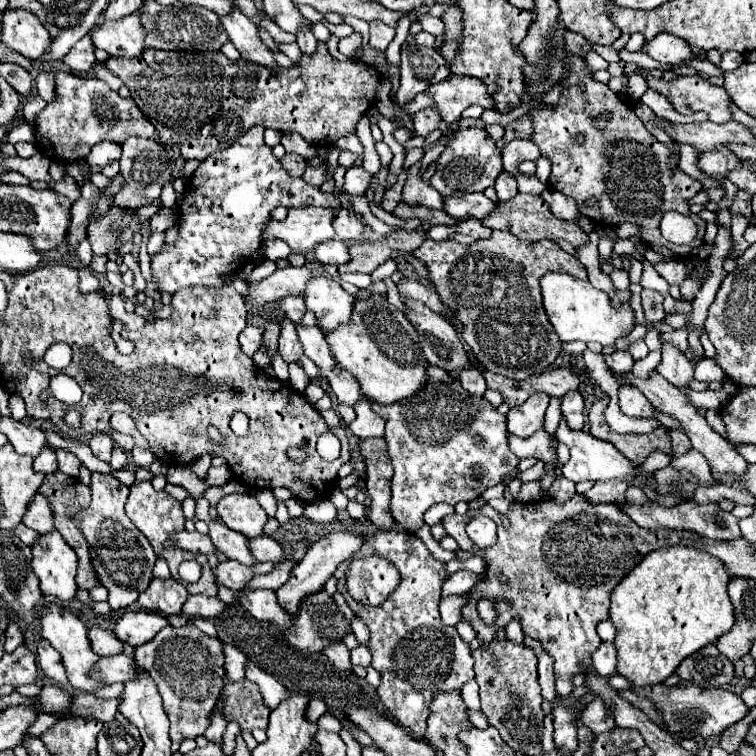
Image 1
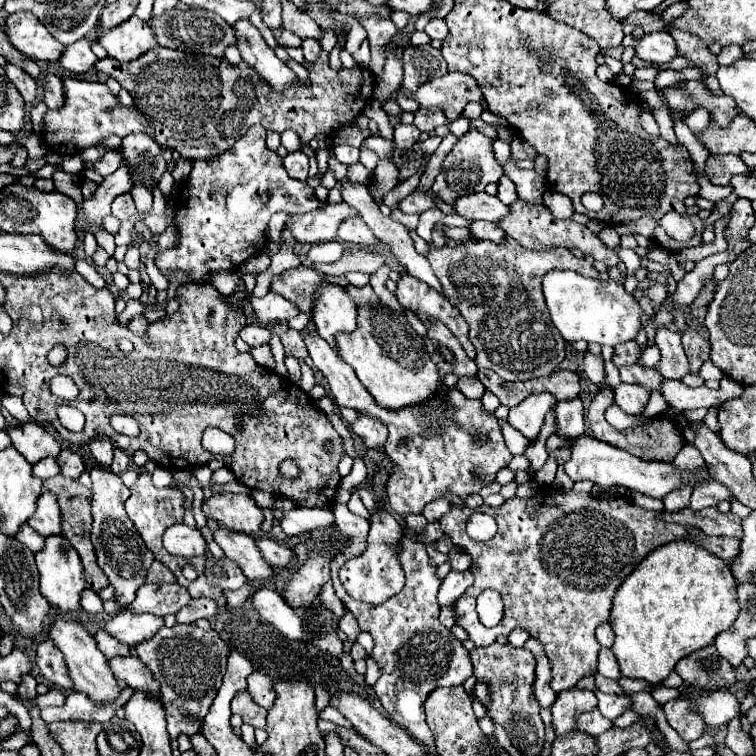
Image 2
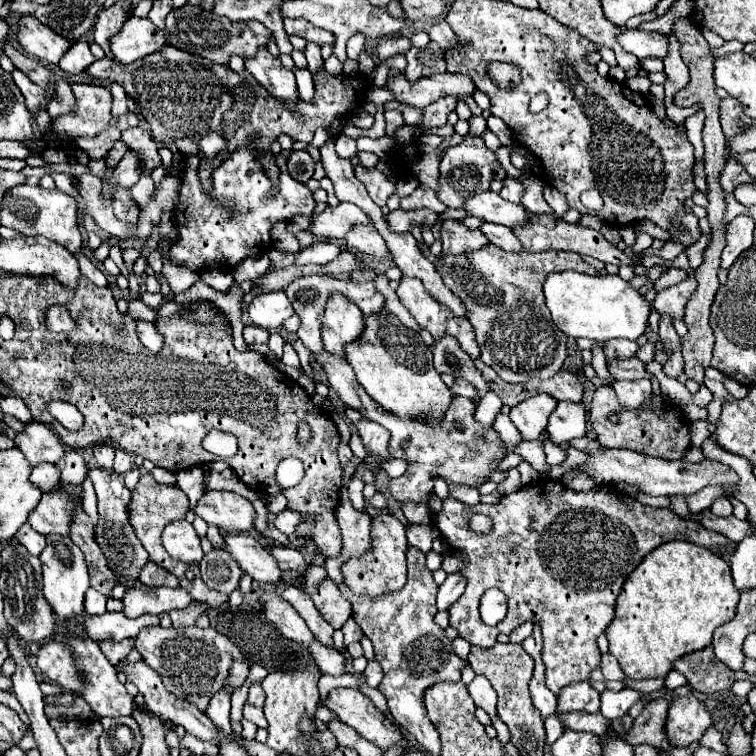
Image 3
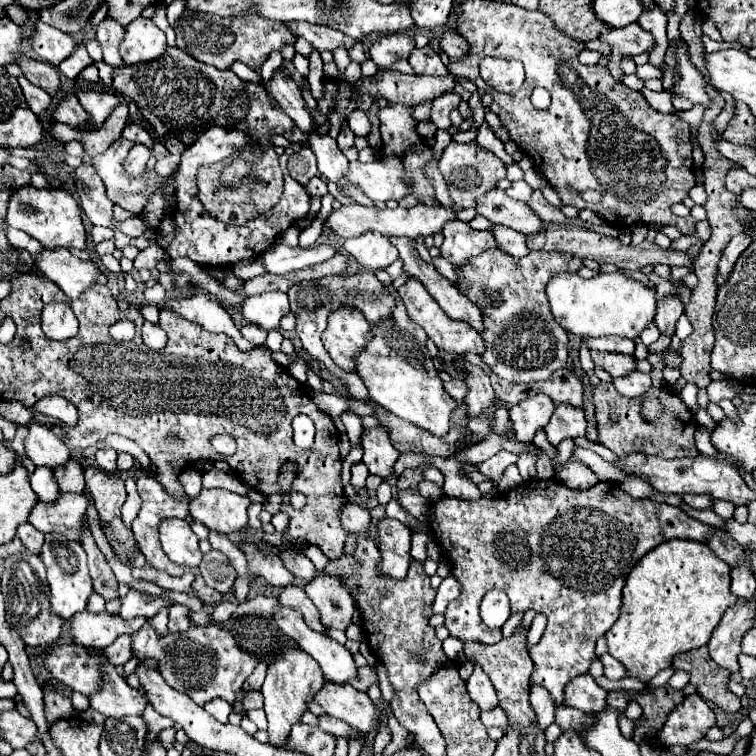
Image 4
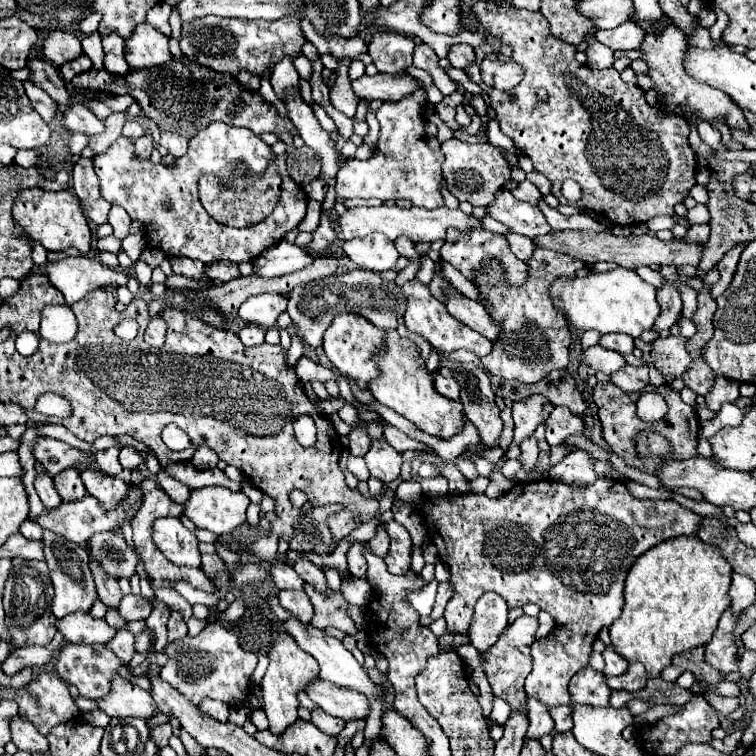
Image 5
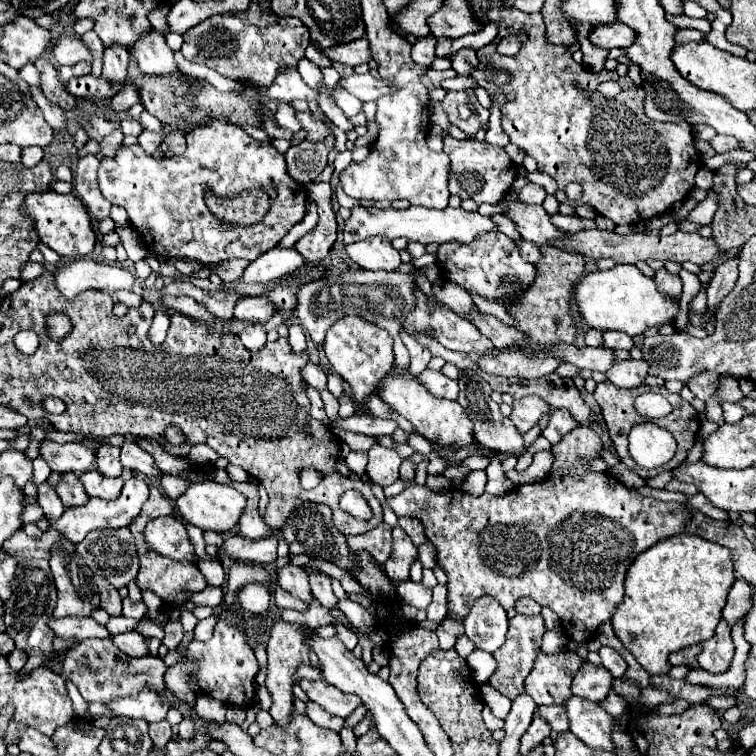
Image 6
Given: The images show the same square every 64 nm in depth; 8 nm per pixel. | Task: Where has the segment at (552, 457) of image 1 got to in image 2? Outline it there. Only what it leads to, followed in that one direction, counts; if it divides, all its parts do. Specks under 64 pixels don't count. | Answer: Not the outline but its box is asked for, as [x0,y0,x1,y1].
[502,420,530,456]

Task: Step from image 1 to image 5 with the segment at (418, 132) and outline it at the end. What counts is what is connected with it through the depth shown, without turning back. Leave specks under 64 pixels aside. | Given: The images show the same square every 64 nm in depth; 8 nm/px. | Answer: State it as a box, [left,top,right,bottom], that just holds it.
[436,92,464,130]

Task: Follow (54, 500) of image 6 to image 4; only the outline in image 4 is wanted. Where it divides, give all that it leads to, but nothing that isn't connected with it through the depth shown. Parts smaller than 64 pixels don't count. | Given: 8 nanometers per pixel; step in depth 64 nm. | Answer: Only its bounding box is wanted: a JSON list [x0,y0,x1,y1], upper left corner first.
[30,466,58,500]

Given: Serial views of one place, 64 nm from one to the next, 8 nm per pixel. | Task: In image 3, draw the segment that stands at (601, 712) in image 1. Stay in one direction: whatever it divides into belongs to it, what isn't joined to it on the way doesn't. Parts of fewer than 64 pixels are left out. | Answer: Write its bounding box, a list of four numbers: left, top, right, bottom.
[560,712,610,736]

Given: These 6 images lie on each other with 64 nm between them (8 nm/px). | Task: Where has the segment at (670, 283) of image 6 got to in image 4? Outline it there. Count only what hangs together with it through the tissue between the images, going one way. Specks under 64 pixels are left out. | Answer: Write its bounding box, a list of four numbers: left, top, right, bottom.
[654,298,684,336]

